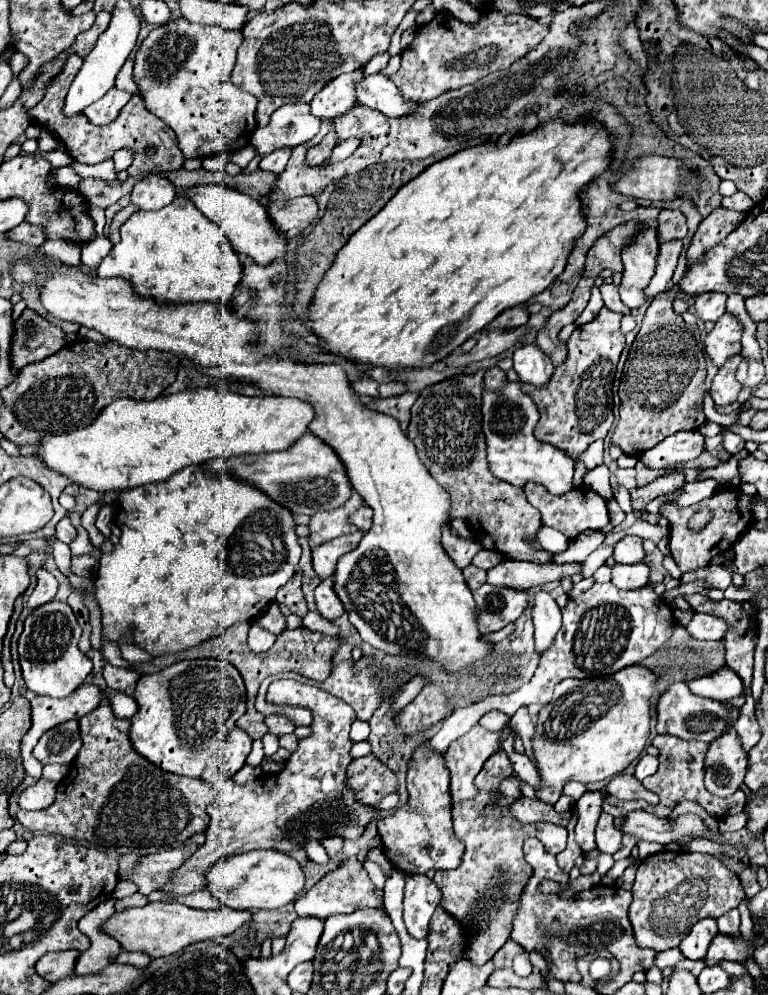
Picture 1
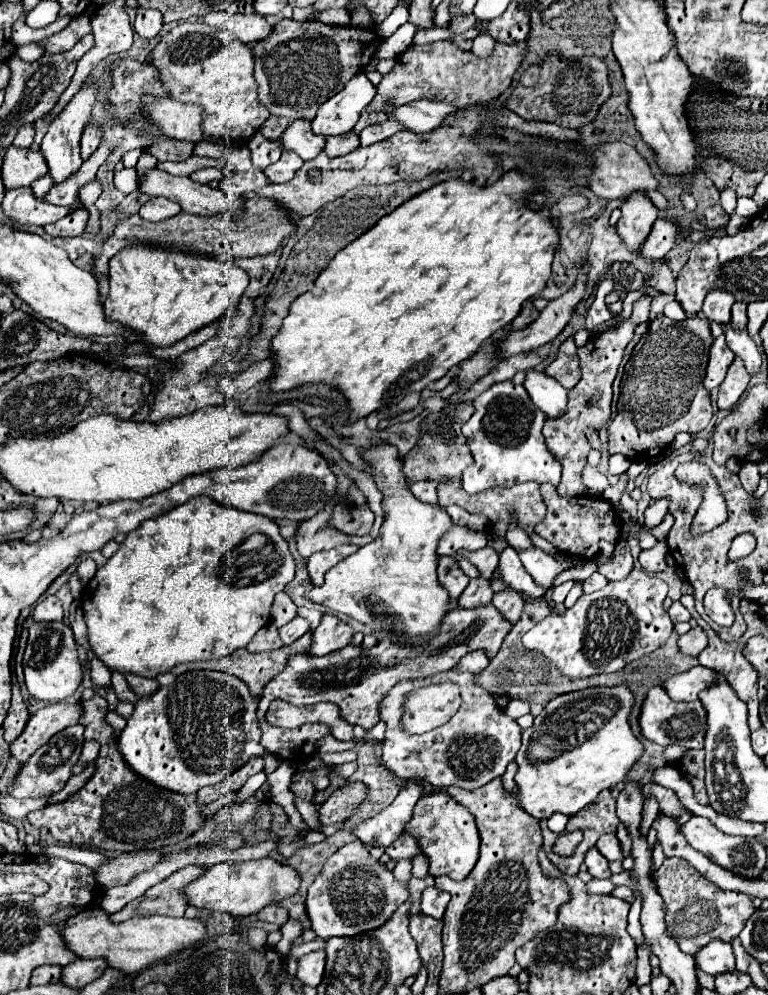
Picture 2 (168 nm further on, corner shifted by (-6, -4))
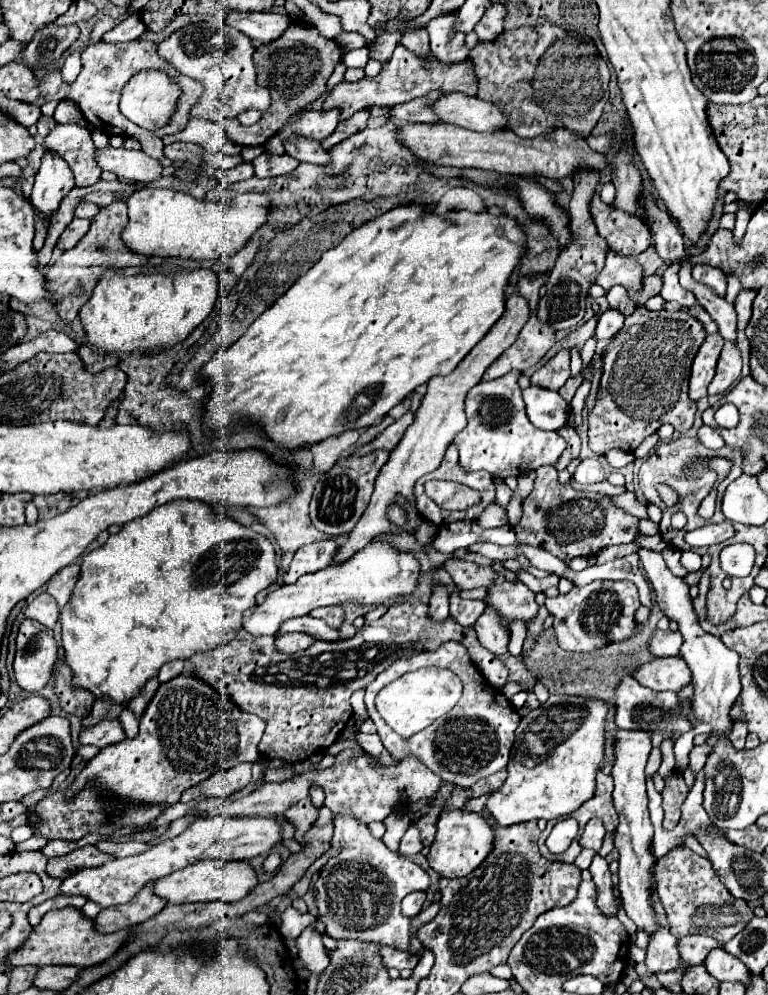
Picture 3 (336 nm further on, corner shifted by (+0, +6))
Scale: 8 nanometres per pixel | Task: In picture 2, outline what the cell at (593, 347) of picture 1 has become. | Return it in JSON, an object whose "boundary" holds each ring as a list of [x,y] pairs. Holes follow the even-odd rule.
{"boundary":[[[648,294],[642,296],[634,304],[634,312],[632,312],[630,320],[614,326],[612,332],[604,332],[602,336],[590,338],[588,344],[578,350],[582,380],[578,382],[578,386],[574,386],[568,392],[568,410],[566,410],[566,414],[562,414],[558,420],[546,420],[546,424],[544,424],[546,446],[550,448],[550,452],[562,464],[562,480],[556,486],[558,494],[562,494],[562,496],[582,496],[582,494],[586,494],[584,492],[586,486],[580,480],[580,474],[582,474],[582,470],[586,466],[586,456],[590,452],[590,444],[588,444],[588,438],[586,438],[586,428],[594,426],[596,430],[600,430],[600,428],[604,428],[608,424],[608,420],[610,420],[610,402],[612,402],[612,382],[616,378],[616,370],[618,370],[618,366],[622,362],[626,344],[634,336],[634,328],[638,324],[642,324],[642,322],[648,322],[650,304],[652,304],[652,296],[648,296]]]}

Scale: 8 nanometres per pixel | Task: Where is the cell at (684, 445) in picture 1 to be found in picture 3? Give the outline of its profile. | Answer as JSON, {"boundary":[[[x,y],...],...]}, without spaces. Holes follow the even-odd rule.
{"boundary":[[[702,426],[698,430],[698,440],[704,442],[706,448],[722,448],[724,446],[724,440],[720,438],[720,434],[710,426]]]}

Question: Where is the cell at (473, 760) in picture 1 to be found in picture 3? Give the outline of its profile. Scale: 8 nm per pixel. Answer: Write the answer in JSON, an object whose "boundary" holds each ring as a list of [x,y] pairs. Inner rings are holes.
{"boundary":[[[446,642],[434,652],[420,652],[410,658],[396,660],[388,670],[378,674],[378,678],[372,684],[366,686],[364,702],[366,702],[370,718],[374,720],[378,728],[378,736],[384,748],[390,752],[394,760],[400,762],[400,758],[420,758],[420,762],[424,762],[424,766],[428,766],[428,770],[438,774],[442,780],[452,782],[456,786],[464,786],[464,788],[470,788],[478,780],[488,778],[490,774],[502,770],[508,764],[510,748],[514,742],[514,730],[520,722],[520,714],[514,710],[510,700],[500,690],[494,690],[492,686],[488,686],[486,678],[480,674],[480,668],[470,660],[466,648],[460,642]],[[434,664],[442,664],[442,668],[452,670],[462,680],[464,696],[446,716],[438,718],[432,726],[416,732],[410,738],[400,738],[380,718],[376,710],[376,702],[374,702],[376,694],[398,676],[412,672],[416,668],[422,668],[422,666],[434,666]]]}

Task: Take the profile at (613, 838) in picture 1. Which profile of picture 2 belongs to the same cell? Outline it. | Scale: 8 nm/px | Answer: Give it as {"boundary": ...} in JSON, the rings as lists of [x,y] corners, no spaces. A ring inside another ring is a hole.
{"boundary":[[[614,832],[610,834],[602,834],[596,848],[600,850],[600,854],[606,858],[606,860],[622,860],[622,852],[620,852],[620,844],[618,844],[618,838]]]}

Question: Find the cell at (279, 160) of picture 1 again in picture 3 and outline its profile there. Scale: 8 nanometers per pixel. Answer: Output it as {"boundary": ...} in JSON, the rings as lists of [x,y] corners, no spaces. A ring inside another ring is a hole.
{"boundary":[[[264,152],[252,164],[254,164],[254,170],[256,170],[254,172],[256,178],[274,178],[274,176],[290,174],[300,162],[296,158],[292,158],[290,154]]]}

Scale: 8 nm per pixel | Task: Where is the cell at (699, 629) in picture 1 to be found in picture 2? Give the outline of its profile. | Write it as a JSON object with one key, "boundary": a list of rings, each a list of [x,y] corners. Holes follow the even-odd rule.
{"boundary":[[[692,628],[690,632],[678,638],[678,650],[684,656],[698,656],[706,648],[706,636],[702,636],[702,628]]]}

